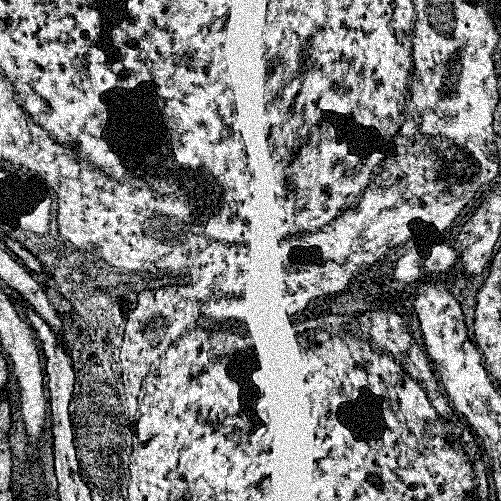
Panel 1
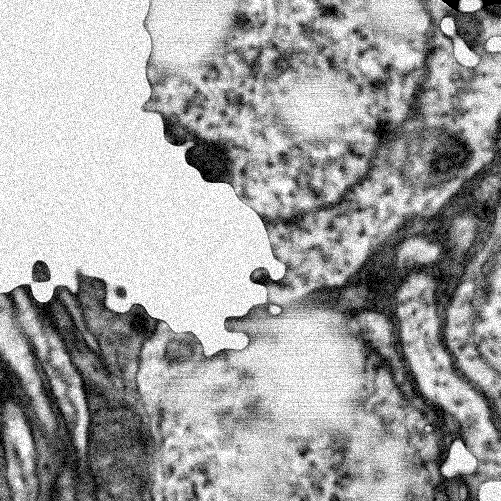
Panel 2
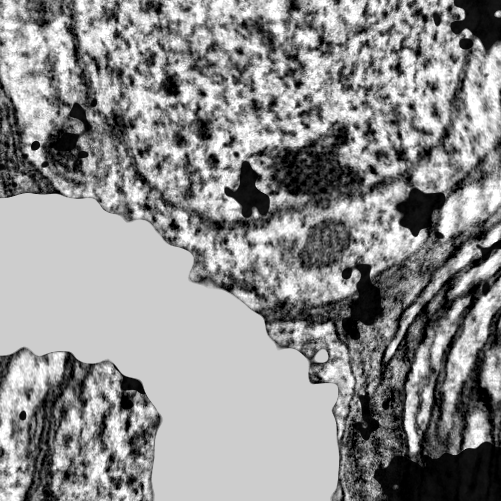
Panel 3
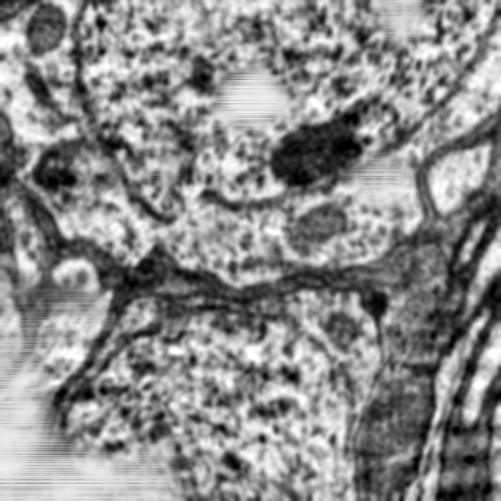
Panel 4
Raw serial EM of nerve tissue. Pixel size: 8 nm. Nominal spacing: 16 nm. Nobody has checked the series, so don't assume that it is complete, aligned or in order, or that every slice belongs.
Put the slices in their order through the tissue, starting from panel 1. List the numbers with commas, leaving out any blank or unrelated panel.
1, 4, 2, 3

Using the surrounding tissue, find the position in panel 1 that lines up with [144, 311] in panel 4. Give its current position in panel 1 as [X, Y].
[383, 327]

